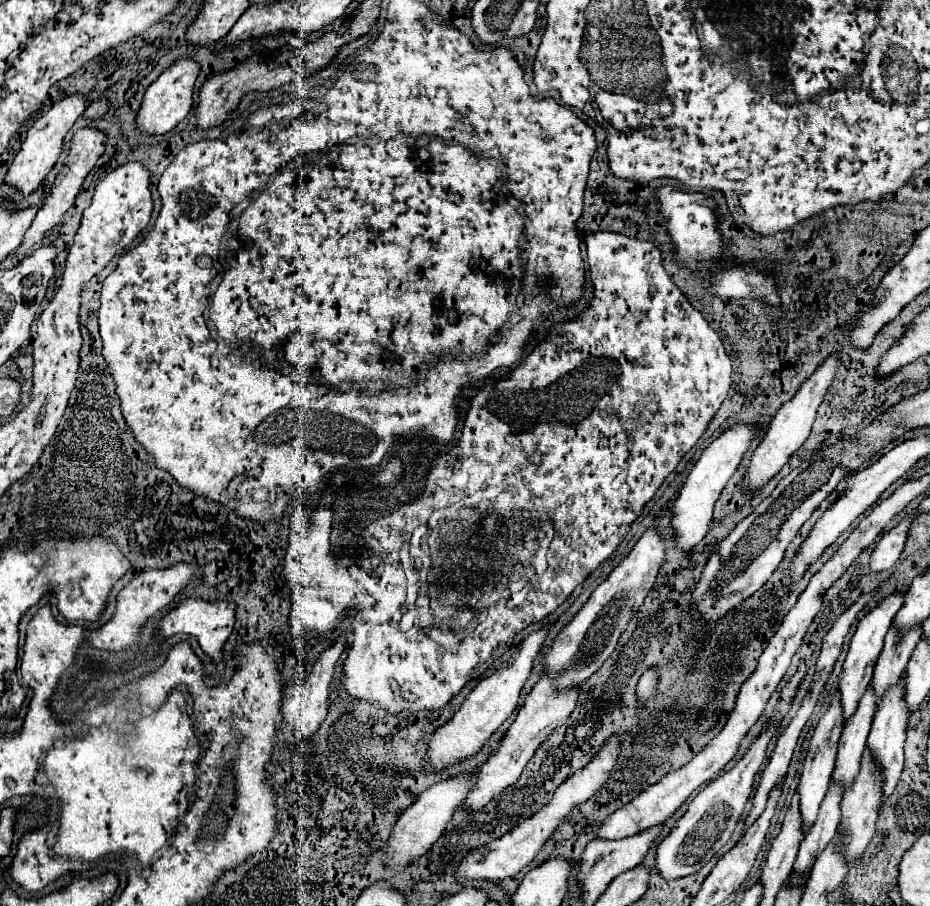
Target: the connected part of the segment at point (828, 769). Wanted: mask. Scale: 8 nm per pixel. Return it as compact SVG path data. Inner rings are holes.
M837 689L833 699L831 699L829 711L819 719L819 723L813 731L813 737L811 737L809 749L807 749L807 757L805 757L805 763L803 763L799 795L801 795L801 817L803 817L805 829L809 829L813 819L817 817L821 799L825 797L825 787L829 787L829 781L831 781L831 775L833 775L833 769L835 769L835 755L837 755L841 731L843 731L843 709L841 709L841 693Z

